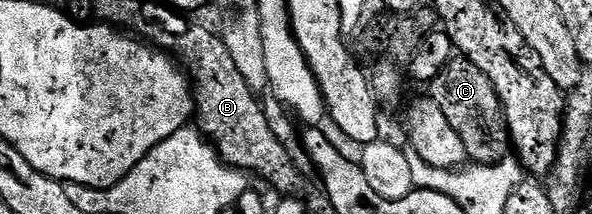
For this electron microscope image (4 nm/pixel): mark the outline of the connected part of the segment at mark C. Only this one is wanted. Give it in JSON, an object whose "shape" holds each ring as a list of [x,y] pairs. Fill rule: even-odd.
{"shape":[[[451,59],[428,85],[428,96],[444,113],[452,131],[460,137],[471,162],[491,166],[505,159],[511,152],[510,132],[500,99],[484,71],[465,59]]]}

